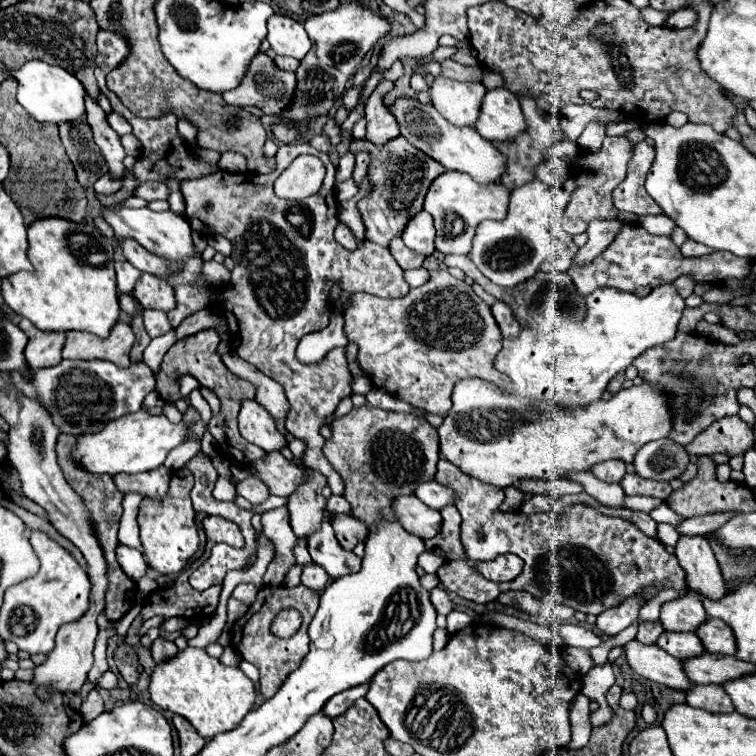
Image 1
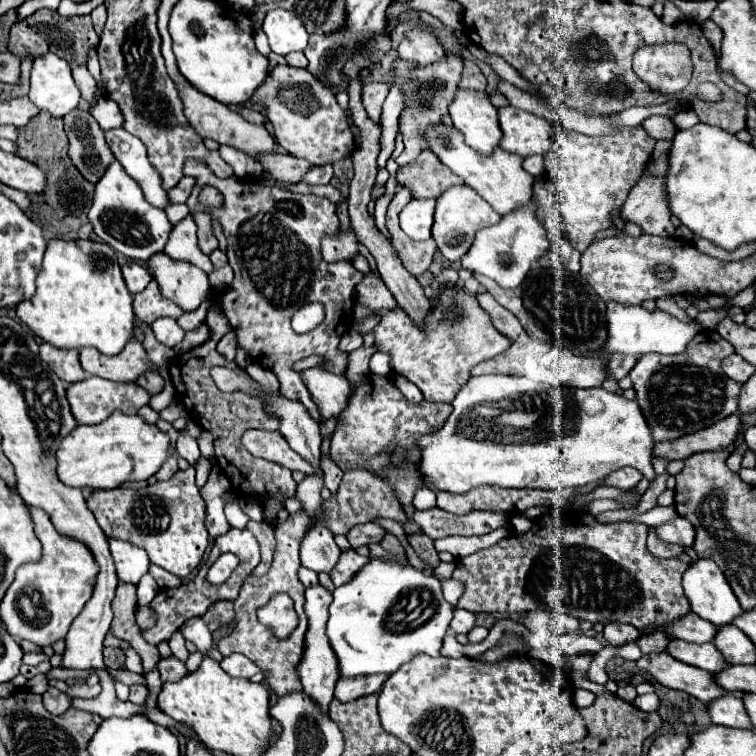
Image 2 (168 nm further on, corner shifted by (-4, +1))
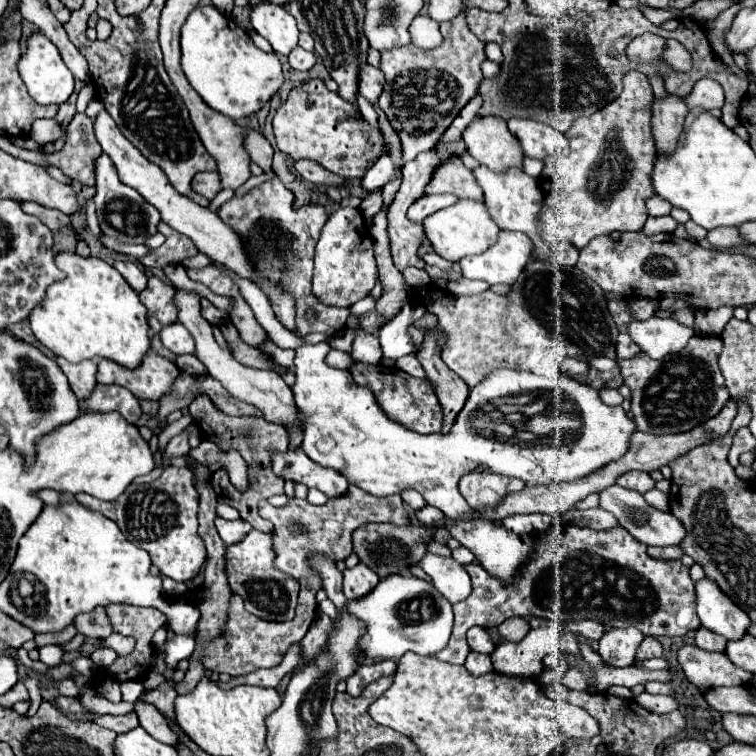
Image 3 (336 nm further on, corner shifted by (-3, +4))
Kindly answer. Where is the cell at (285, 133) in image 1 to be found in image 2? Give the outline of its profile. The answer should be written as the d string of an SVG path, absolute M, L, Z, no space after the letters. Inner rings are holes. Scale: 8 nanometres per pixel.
M276 66L266 82L256 90L252 102L260 102L268 110L276 140L296 158L310 160L316 166L334 164L350 156L354 150L354 134L350 130L344 108L336 102L330 86L322 86L316 76L302 68Z

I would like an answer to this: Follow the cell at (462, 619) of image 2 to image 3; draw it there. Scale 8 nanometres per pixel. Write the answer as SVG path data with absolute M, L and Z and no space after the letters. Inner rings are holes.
M477 625L467 631L467 641L469 641L469 647L477 653L491 653L495 649L495 645L489 639L489 635L485 633L485 629L481 629Z

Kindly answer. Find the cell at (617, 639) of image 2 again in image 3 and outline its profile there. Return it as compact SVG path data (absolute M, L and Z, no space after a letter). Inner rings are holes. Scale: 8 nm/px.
M635 627L627 629L611 629L599 639L599 655L611 667L629 667L633 665L635 651L639 643L645 639Z

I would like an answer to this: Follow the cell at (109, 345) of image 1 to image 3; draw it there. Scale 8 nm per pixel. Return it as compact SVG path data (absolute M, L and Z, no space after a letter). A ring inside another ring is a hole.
M147 353L139 367L127 369L115 361L101 359L97 365L97 381L105 385L121 385L131 389L137 399L159 399L171 389L171 383L179 375L173 361Z

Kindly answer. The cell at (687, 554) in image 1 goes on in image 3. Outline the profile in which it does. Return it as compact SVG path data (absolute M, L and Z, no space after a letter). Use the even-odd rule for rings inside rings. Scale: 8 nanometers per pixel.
M703 577L695 581L695 595L697 615L703 627L727 639L739 639L747 633L751 619L723 591L719 591L719 585L715 585L711 579Z

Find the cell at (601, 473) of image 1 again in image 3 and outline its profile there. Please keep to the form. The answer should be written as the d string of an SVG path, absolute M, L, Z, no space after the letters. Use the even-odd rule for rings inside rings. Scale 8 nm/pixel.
M627 471L617 479L617 485L627 487L627 489L635 489L639 493L645 493L649 489L655 487L655 481L649 477L649 473L643 471Z

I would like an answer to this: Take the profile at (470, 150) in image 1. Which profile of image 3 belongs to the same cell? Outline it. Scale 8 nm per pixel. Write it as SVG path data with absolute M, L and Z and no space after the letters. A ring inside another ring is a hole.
M479 165L479 167L473 169L473 175L477 179L477 185L483 189L485 203L487 203L495 223L501 229L527 233L535 243L535 257L543 259L543 261L551 261L551 249L537 235L537 217L539 217L539 209L541 209L539 203L543 201L543 195L541 195L537 179L531 179L529 175L525 175L517 167L509 167L505 173L495 173L495 171L487 169L485 165Z

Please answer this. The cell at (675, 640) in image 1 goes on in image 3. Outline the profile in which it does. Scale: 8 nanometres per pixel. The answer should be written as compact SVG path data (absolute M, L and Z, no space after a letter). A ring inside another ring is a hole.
M683 645L677 653L685 677L699 689L749 685L751 673L735 667L725 653L703 651L697 645Z

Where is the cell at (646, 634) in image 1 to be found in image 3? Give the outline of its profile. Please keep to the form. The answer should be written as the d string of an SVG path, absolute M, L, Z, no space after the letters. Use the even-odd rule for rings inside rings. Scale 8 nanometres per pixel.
M645 637L643 643L637 649L637 661L651 659L651 657L661 657L661 643L655 637Z

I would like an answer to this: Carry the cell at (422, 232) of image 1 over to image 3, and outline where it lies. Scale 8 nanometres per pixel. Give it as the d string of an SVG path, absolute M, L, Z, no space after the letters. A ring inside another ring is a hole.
M423 195L419 197L407 211L407 219L411 223L419 223L423 225L423 221L433 215L435 211L443 209L443 207L449 207L451 203L455 203L455 195Z

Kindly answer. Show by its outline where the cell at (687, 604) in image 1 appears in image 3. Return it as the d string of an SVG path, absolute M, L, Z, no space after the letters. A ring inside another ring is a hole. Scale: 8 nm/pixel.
M699 627L695 631L695 645L705 651L725 651L725 643L727 643L727 639L723 639L715 631L709 631L705 627Z

